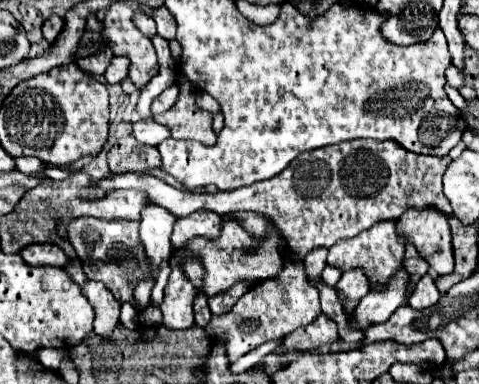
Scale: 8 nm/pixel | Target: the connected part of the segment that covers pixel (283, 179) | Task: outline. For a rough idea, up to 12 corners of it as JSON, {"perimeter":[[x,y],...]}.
{"perimeter":[[352,139],[216,195],[152,175],[146,191],[176,217],[268,215],[290,255],[332,247],[410,207],[452,215],[450,157]]}

